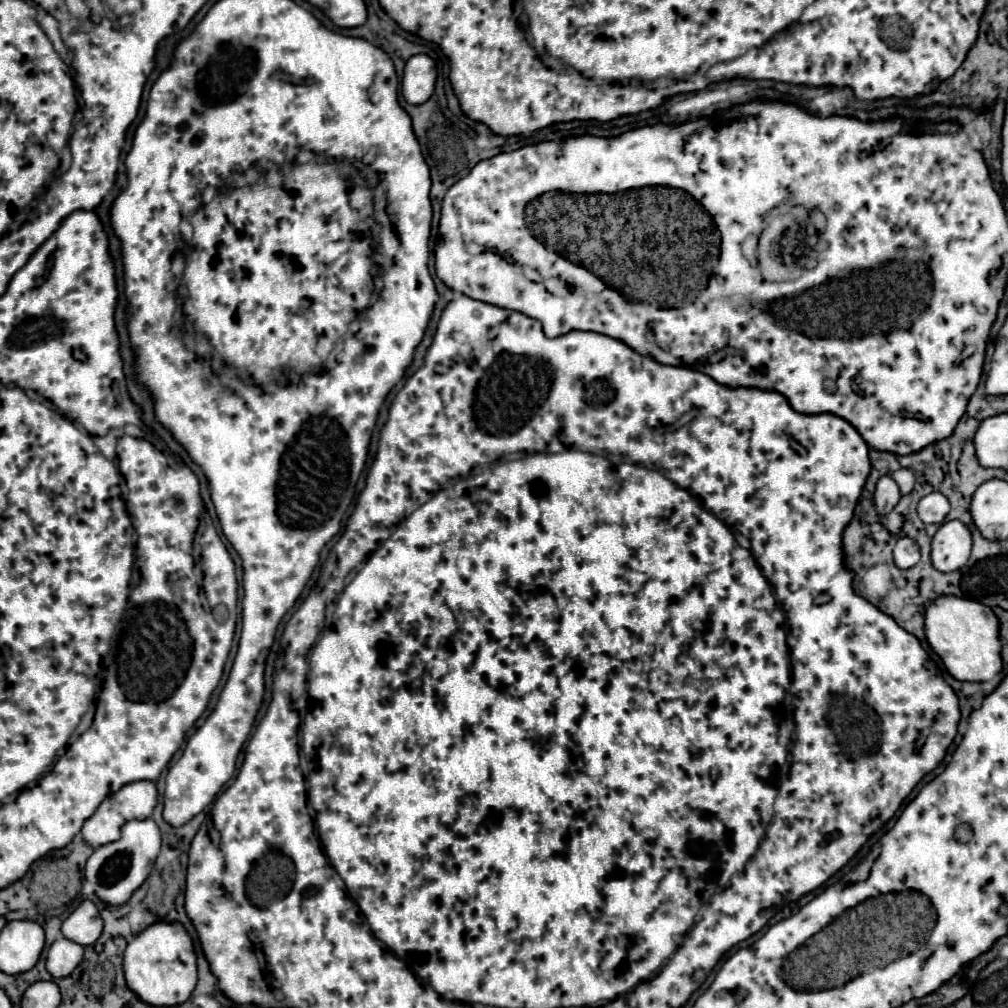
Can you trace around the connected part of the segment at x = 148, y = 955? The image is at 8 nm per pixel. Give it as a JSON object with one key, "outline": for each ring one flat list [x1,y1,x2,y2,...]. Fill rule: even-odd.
{"outline":[[157,922,135,936,125,948,123,972,127,986,151,1006,177,1006,183,1004,197,984,197,964,193,942,181,924]]}

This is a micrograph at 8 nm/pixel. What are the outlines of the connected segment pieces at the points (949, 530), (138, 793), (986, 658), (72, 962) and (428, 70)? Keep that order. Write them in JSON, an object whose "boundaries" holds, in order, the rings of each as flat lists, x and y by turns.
{"boundaries":[[[945,522,931,542,931,564,939,572,955,572,961,570,971,552,971,532,959,522]],[[145,780,145,782,127,784,119,792,105,798,103,804,95,810,95,814,85,820,85,824,81,828,81,836,91,848,97,848,97,846,109,844,113,840,119,840,121,838,121,826,129,820,147,820,147,818,151,818,155,804,157,804,157,790,155,790,153,782]],[[937,598,927,604,925,632,931,648,941,656,949,674,963,682,987,682,1003,670,999,620,995,612,975,600]],[[59,936,47,952,47,972,53,978,65,978,79,966,81,960,83,960,83,948]],[[417,54,411,56,405,64,403,72,403,82,405,82,405,92,401,88,403,98,407,104,423,104,429,100,435,88,435,64,427,54]]]}

